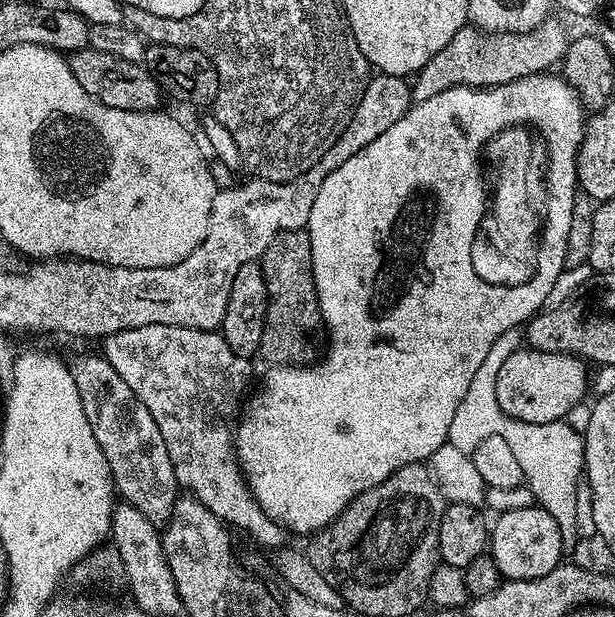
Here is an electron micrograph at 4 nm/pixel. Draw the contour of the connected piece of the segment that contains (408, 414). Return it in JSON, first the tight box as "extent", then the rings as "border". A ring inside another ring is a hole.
{"extent":[234,72,584,536],"border":[[[550,72],[537,75],[537,82],[546,86],[551,85],[556,90],[556,94],[540,95],[539,102],[534,102],[533,79],[531,77],[516,78],[513,82],[503,86],[489,88],[453,86],[451,90],[445,90],[432,96],[432,100],[414,102],[408,113],[400,116],[400,120],[396,120],[396,124],[392,124],[392,128],[388,128],[388,132],[376,136],[376,140],[372,140],[372,144],[368,144],[368,148],[360,148],[360,152],[356,152],[356,156],[348,156],[348,160],[344,160],[344,164],[340,164],[340,168],[332,171],[324,180],[324,184],[320,184],[320,192],[316,192],[316,200],[312,204],[312,212],[308,216],[305,230],[310,233],[312,240],[312,272],[314,273],[324,330],[328,335],[328,345],[325,347],[324,357],[317,364],[309,366],[275,365],[271,369],[274,371],[267,376],[262,390],[256,391],[254,395],[252,395],[253,393],[249,395],[240,414],[242,423],[240,421],[237,423],[234,432],[234,453],[238,456],[238,465],[242,467],[246,482],[250,485],[250,491],[253,492],[262,511],[274,522],[279,522],[291,535],[313,536],[317,534],[319,530],[337,520],[353,498],[376,488],[381,482],[388,480],[396,471],[408,464],[425,463],[434,455],[436,448],[447,445],[446,437],[448,436],[448,427],[452,425],[452,416],[456,416],[456,408],[460,408],[460,400],[464,400],[464,392],[468,392],[468,384],[472,384],[472,376],[476,376],[476,368],[480,368],[480,364],[484,364],[484,356],[488,356],[488,352],[492,352],[492,344],[496,344],[496,340],[500,340],[500,336],[504,336],[504,332],[517,330],[529,322],[546,306],[548,292],[552,292],[552,284],[556,284],[556,280],[562,275],[566,265],[566,249],[568,248],[568,232],[572,228],[574,195],[579,193],[578,146],[582,143],[584,129],[584,107],[579,102],[577,94],[566,83],[565,78],[561,76],[553,78],[552,75],[553,73]],[[515,124],[529,124],[544,139],[544,153],[547,160],[544,182],[549,191],[549,198],[546,199],[547,224],[542,230],[544,232],[544,249],[541,252],[539,273],[535,276],[534,282],[531,282],[530,285],[522,285],[519,289],[493,290],[493,288],[477,283],[477,278],[474,278],[474,270],[470,270],[469,254],[467,254],[474,225],[477,224],[480,216],[484,216],[484,208],[488,201],[487,183],[475,166],[476,152],[483,150],[487,141],[494,135]]]}

